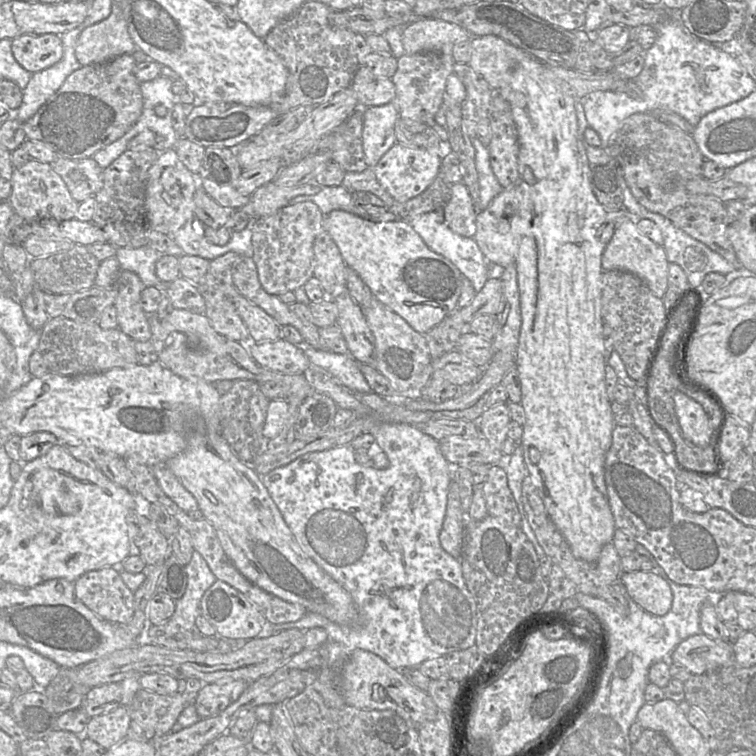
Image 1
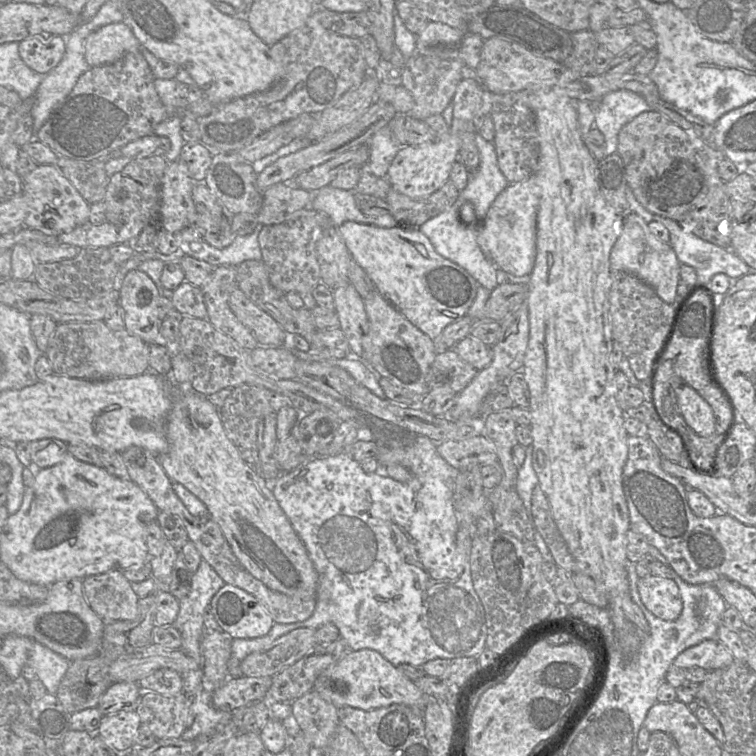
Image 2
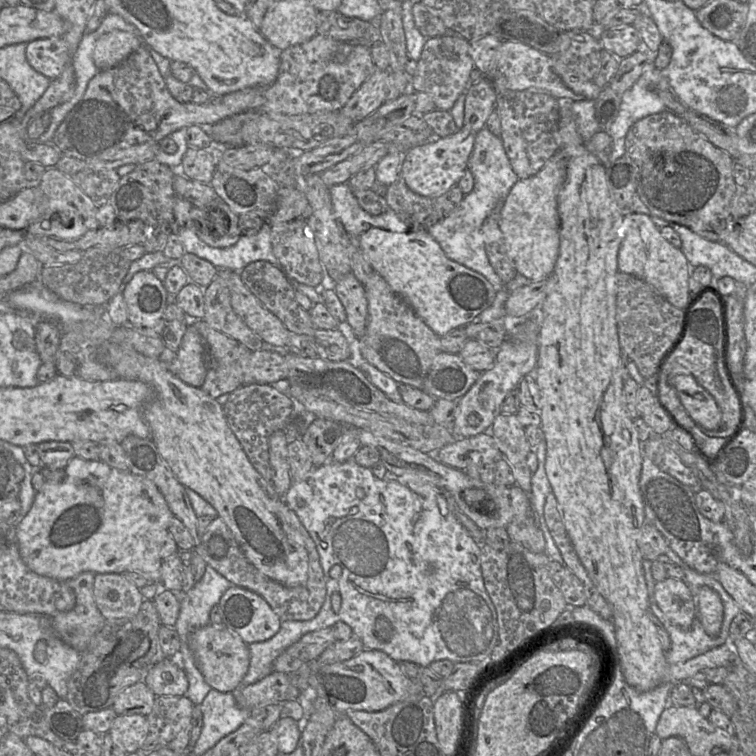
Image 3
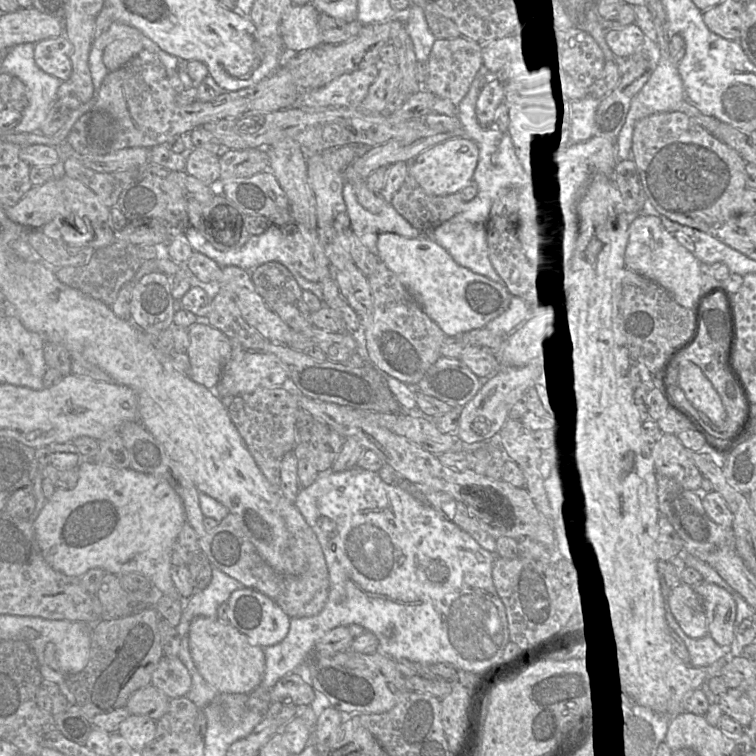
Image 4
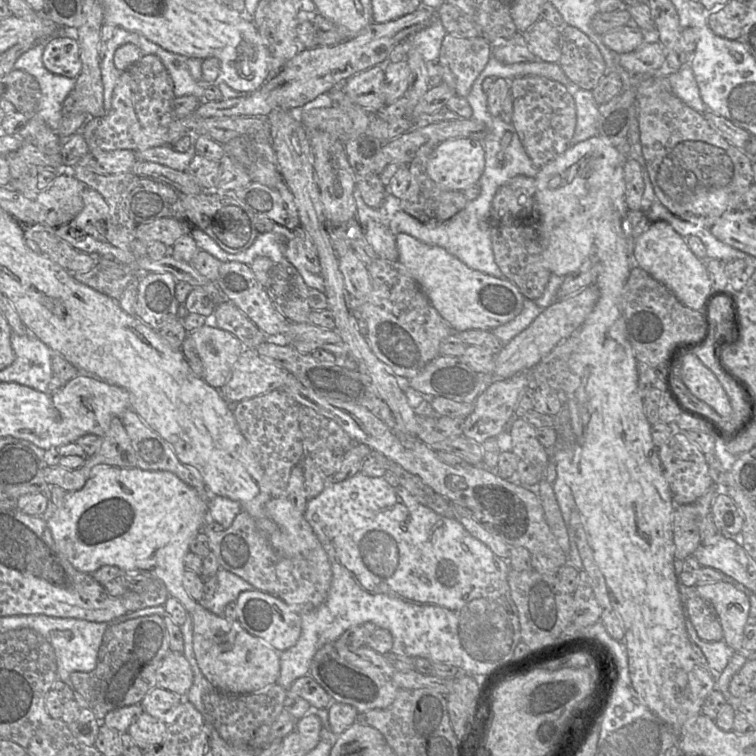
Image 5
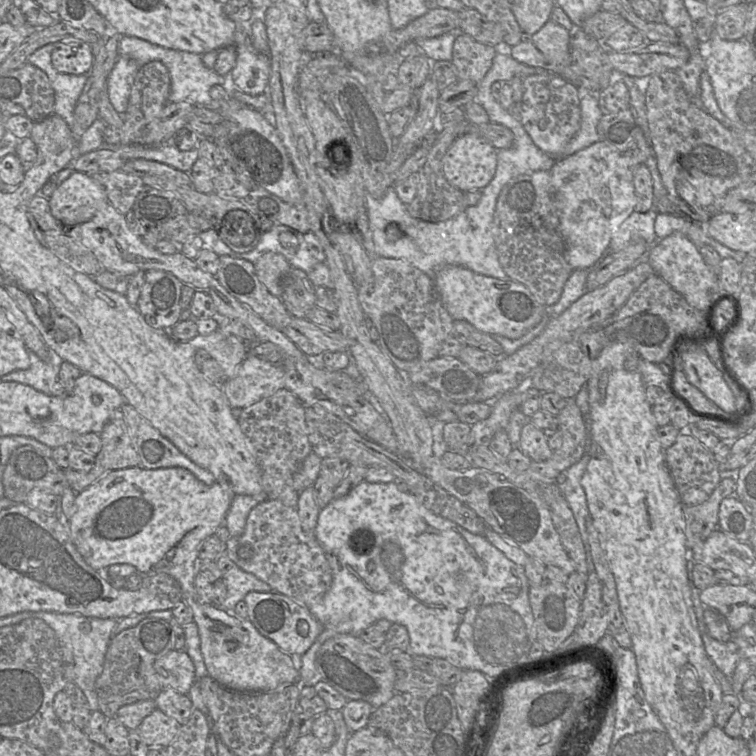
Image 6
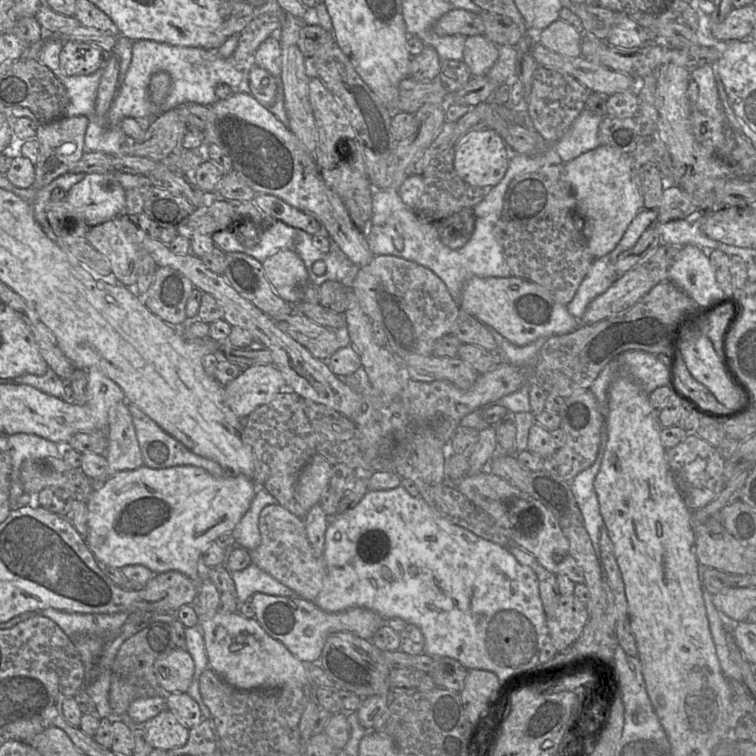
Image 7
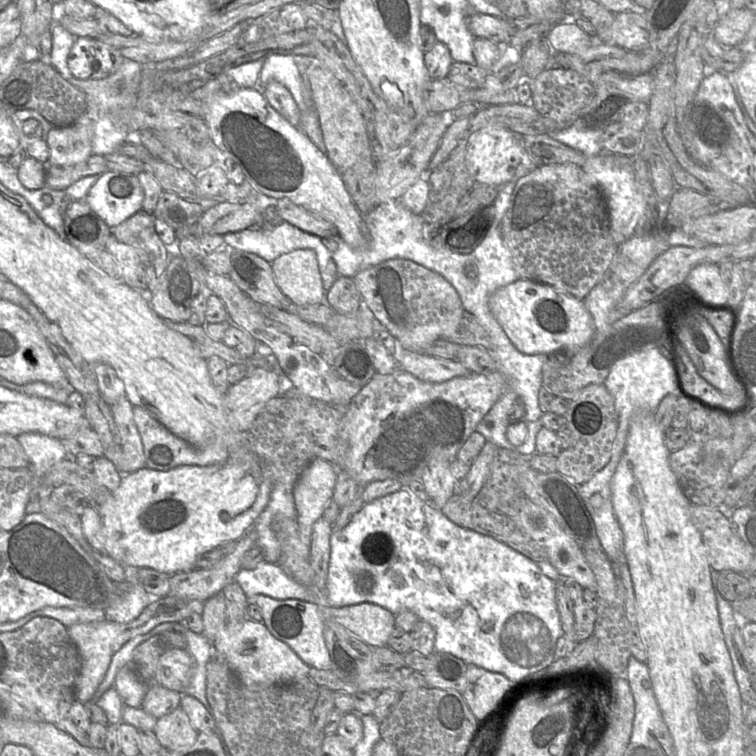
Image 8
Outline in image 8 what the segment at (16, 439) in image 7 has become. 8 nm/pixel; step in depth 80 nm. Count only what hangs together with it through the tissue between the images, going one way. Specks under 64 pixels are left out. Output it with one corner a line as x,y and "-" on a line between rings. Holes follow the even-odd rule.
24,432
17,436
40,481
43,473
68,456
60,439
36,432

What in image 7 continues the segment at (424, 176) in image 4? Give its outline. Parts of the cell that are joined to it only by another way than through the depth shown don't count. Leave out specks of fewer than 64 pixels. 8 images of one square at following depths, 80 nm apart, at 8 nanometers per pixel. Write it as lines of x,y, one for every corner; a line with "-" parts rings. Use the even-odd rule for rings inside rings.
484,128
466,133
457,145
454,168
468,186
491,188
504,177
513,151
493,129

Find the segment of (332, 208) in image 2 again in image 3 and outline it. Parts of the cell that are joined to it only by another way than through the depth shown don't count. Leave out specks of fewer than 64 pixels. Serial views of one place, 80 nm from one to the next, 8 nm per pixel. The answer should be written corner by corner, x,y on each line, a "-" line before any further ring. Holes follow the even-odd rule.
348,183
335,184
329,188
333,212
344,229
355,239
370,228
391,232
408,232
407,225
390,208
380,215
367,213
357,202

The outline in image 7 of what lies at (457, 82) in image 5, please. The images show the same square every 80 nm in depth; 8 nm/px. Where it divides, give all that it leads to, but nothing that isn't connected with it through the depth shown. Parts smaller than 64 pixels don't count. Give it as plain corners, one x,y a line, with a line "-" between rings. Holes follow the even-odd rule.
484,36
466,38
463,62
469,67
473,77
485,76
499,57
499,47

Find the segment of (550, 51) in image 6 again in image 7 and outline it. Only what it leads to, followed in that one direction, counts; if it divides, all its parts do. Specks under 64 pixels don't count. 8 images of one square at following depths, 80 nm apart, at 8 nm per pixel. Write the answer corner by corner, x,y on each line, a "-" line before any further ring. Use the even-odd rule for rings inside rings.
558,19
539,33
538,42
561,55
578,57
581,55
582,35
574,26

